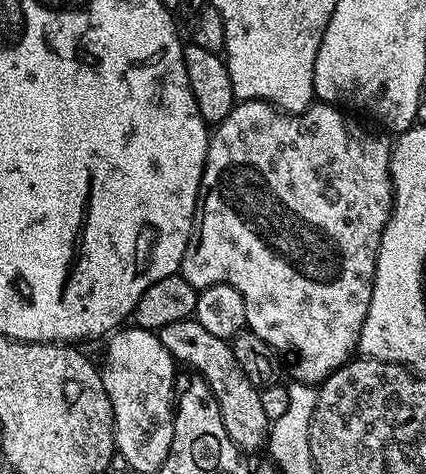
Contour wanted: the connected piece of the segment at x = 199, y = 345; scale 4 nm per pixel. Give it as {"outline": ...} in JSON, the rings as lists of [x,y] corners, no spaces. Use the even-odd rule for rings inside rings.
{"outline":[[[193,318],[172,322],[172,326],[164,326],[157,331],[160,342],[174,357],[179,365],[191,364],[197,375],[203,376],[220,406],[220,418],[224,418],[224,430],[228,430],[228,438],[243,453],[251,454],[258,447],[267,443],[271,421],[268,414],[264,414],[262,393],[256,385],[248,382],[248,374],[240,370],[240,362],[236,362],[233,347],[227,341],[216,338],[216,334],[208,334],[204,326]]]}

